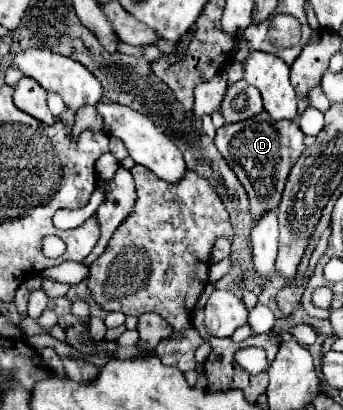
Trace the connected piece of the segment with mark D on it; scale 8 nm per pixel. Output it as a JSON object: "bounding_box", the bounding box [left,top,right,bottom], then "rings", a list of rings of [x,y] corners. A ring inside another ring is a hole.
{"bounding_box":[215,113,305,227],"rings":[[[259,113],[247,121],[223,125],[217,129],[215,145],[227,165],[237,173],[241,185],[247,189],[253,227],[259,223],[259,217],[267,213],[267,209],[275,209],[279,205],[287,175],[305,149],[303,137],[305,135],[301,133],[297,123],[273,121],[269,113]]]}

